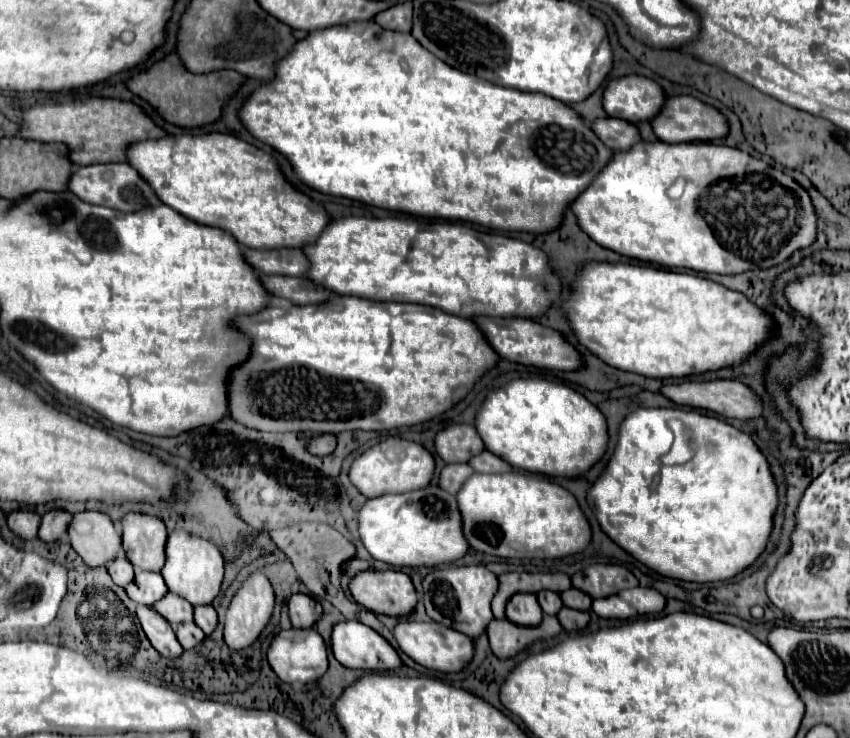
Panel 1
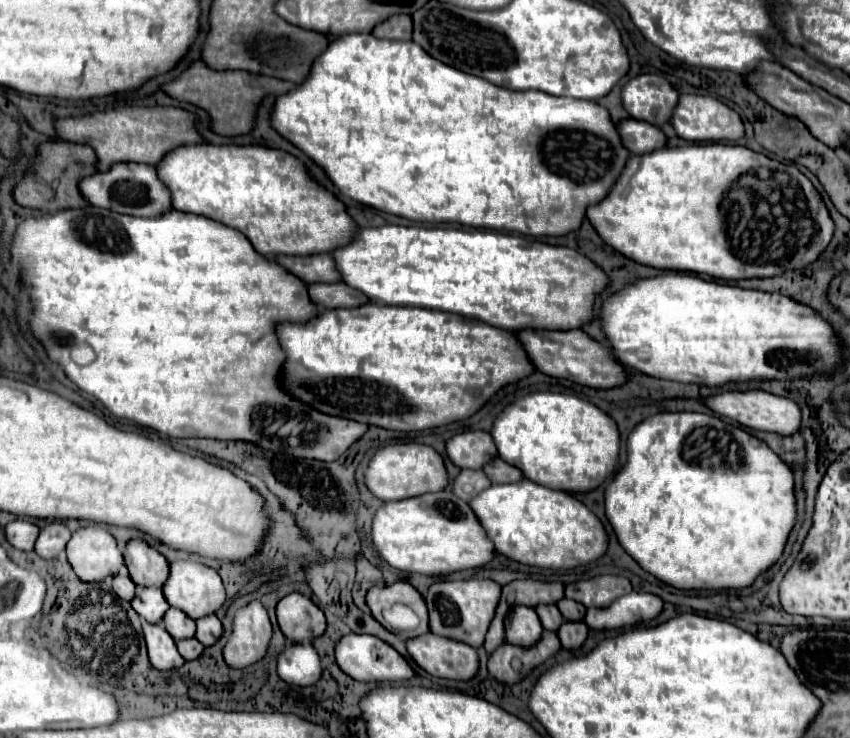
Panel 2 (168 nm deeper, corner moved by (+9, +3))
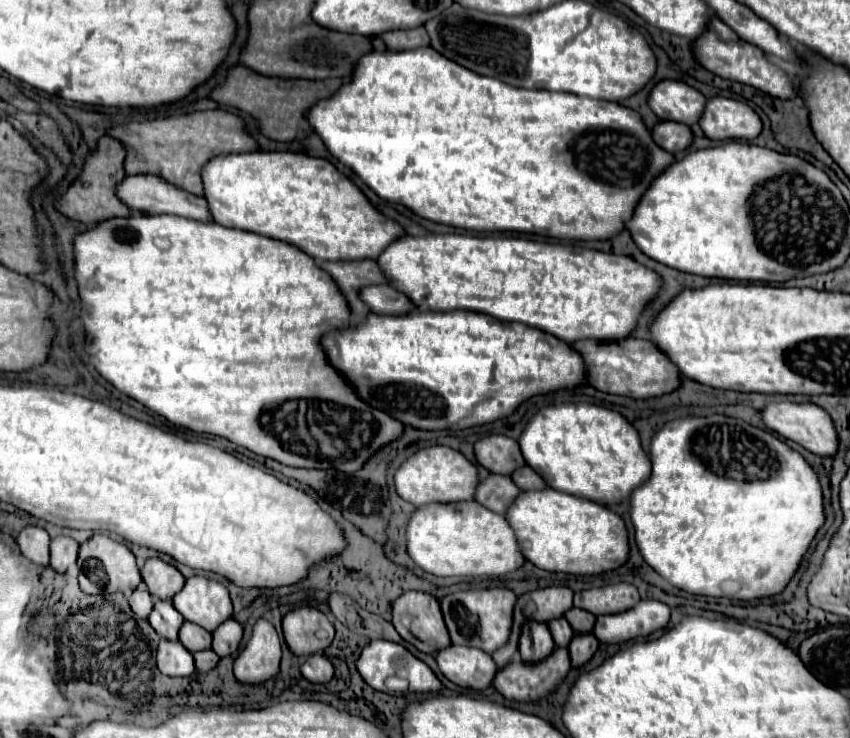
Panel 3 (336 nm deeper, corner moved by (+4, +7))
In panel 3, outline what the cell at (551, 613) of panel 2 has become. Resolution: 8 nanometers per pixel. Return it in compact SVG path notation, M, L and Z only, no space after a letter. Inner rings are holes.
M564 617L552 619L552 621L548 623L548 629L550 629L556 645L564 645L564 647L570 645L570 641L572 641L572 637L574 637L574 631L572 631L570 623L568 623Z

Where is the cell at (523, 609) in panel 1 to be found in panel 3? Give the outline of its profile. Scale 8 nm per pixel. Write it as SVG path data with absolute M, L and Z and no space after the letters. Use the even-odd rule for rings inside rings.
M530 623L530 629L522 629L520 637L520 655L524 663L542 661L552 653L554 639L546 627L546 623Z

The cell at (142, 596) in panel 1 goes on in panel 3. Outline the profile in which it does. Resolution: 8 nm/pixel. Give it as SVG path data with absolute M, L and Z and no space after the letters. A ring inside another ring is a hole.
M154 599L154 607L152 607L148 621L160 637L164 637L168 641L178 641L178 631L180 631L180 625L184 623L184 619L180 617L180 613L174 609L174 605L170 601Z

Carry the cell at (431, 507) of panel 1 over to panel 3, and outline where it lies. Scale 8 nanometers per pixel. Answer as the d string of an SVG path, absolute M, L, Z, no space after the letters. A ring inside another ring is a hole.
M460 501L460 503L432 503L432 505L424 505L420 507L408 523L406 529L406 539L408 539L408 553L414 559L414 563L418 563L426 573L432 575L440 575L440 577L500 577L506 573L512 573L516 569L522 567L524 563L524 555L520 553L518 541L516 541L516 533L514 529L506 523L506 517L482 507L476 501Z

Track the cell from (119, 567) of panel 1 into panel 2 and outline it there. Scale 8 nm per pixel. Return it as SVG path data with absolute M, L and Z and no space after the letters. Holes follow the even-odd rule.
M117 573L113 579L113 589L115 589L115 593L121 597L121 599L127 599L127 601L131 601L133 597L135 597L135 589L137 589L137 585L125 575L121 575L121 573Z

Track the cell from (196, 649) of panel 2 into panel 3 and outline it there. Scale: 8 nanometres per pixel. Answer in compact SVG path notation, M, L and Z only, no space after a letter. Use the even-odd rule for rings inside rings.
M198 651L198 653L194 653L194 663L196 663L196 669L200 673L212 671L218 665L218 661L220 661L220 657L214 651Z

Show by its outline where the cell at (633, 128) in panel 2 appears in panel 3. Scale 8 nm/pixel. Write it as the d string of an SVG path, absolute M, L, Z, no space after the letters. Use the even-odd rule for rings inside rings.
M676 121L658 123L652 129L652 137L662 149L666 149L670 153L680 153L694 143L694 135L692 135L690 127L676 123Z

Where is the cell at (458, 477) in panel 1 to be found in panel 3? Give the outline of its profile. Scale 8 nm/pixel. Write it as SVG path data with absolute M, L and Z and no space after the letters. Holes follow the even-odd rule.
M490 475L488 479L480 481L476 491L476 501L494 513L506 515L508 505L512 505L512 501L518 495L520 495L520 489L516 487L516 483L512 483L512 477Z

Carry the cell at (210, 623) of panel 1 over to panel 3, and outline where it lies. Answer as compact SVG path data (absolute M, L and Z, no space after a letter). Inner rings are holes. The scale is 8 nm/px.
M234 619L222 623L216 631L214 631L214 641L212 641L212 649L218 657L228 657L232 653L238 651L240 641L242 641L242 625Z

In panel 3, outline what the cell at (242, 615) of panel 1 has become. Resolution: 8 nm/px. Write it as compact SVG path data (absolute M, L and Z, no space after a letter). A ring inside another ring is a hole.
M260 619L254 625L254 633L246 649L234 661L234 675L240 683L264 683L278 675L280 657L280 639L274 625Z

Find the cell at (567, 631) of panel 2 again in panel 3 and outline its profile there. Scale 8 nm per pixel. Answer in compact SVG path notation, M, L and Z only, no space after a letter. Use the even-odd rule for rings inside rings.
M592 633L576 635L572 639L572 643L568 645L572 667L582 667L584 663L588 663L592 659L592 655L596 653L596 649L598 649L598 639Z

